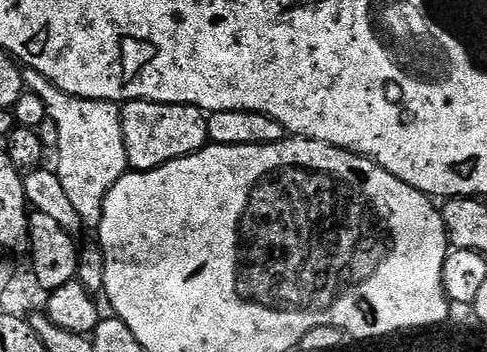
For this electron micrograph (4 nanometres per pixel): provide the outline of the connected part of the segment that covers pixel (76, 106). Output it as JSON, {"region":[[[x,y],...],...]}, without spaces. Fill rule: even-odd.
{"region":[[[29,67],[23,68],[23,86],[45,102],[50,123],[55,123],[59,131],[57,171],[61,186],[65,186],[65,194],[69,194],[69,202],[73,202],[73,210],[77,210],[84,225],[98,225],[109,190],[129,168],[121,130],[120,105],[109,100],[81,100],[71,96]]]}

